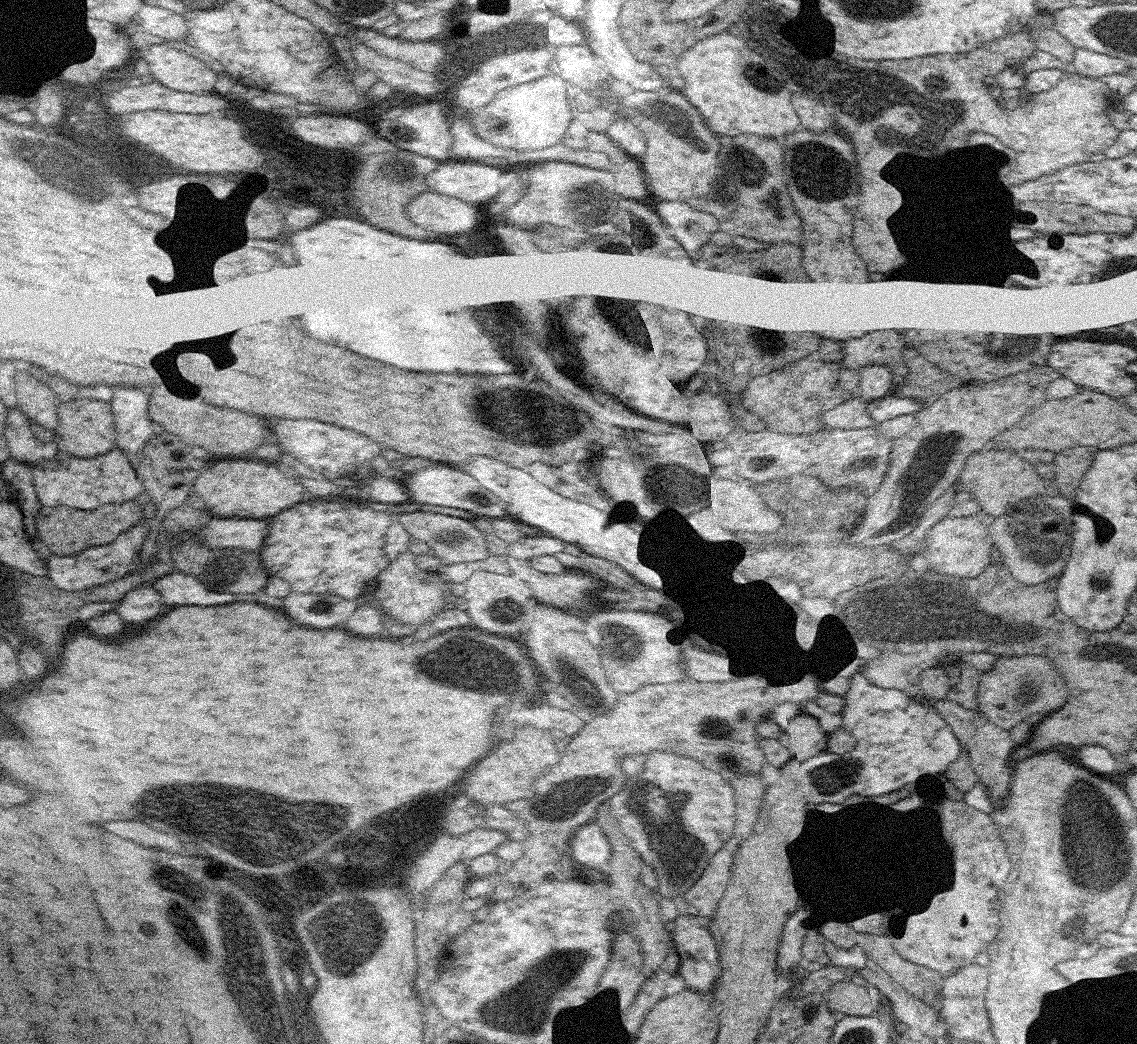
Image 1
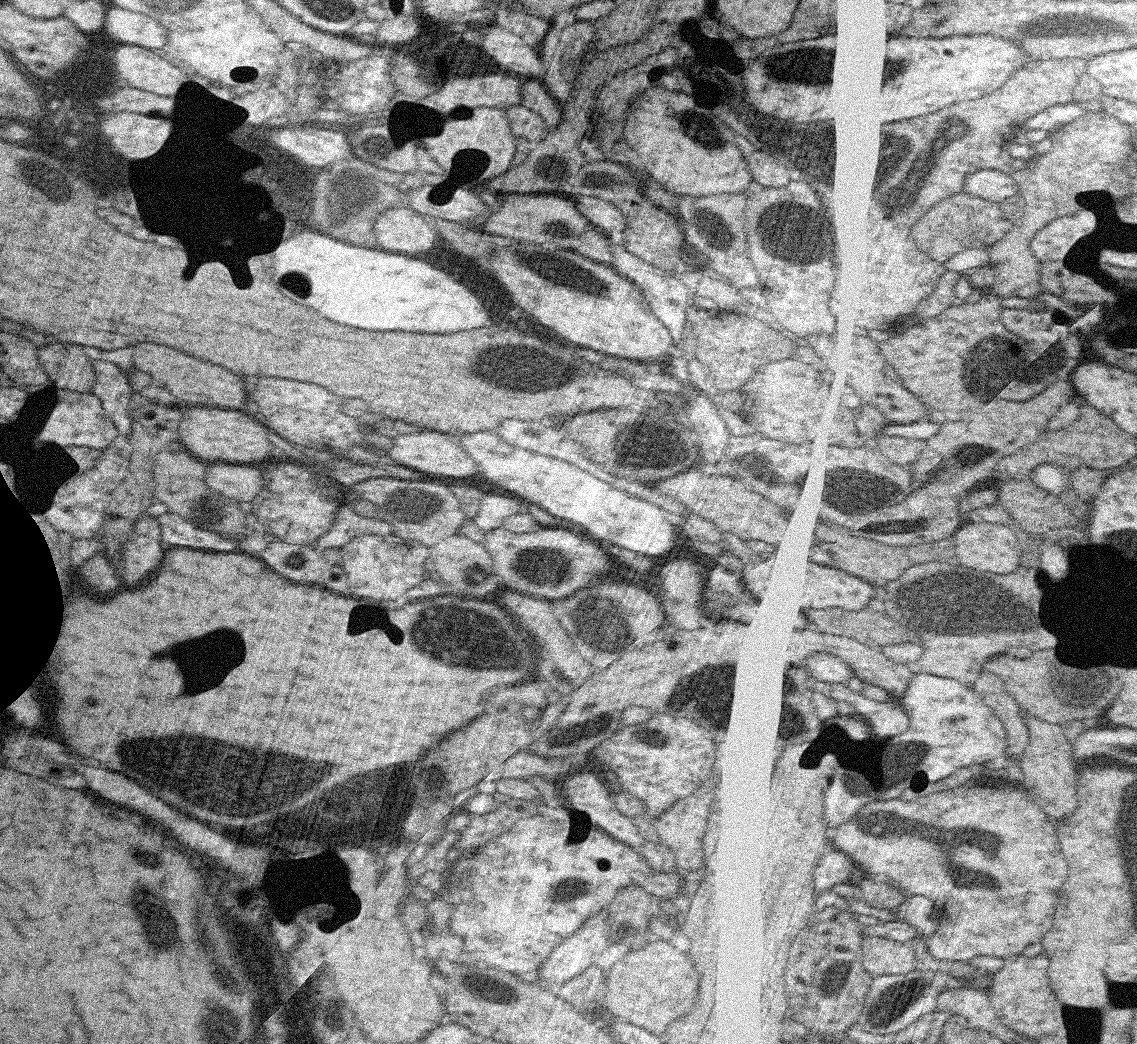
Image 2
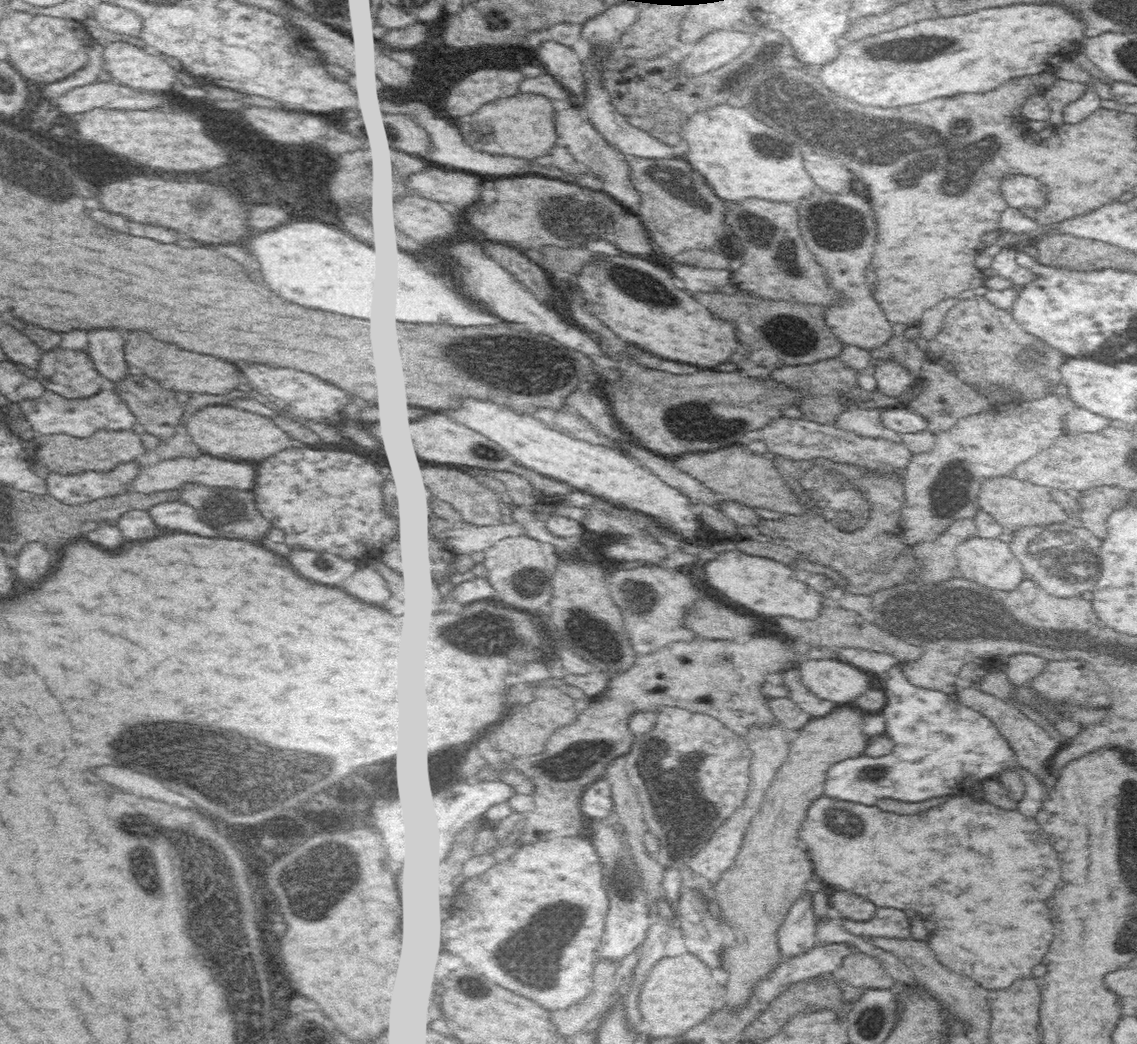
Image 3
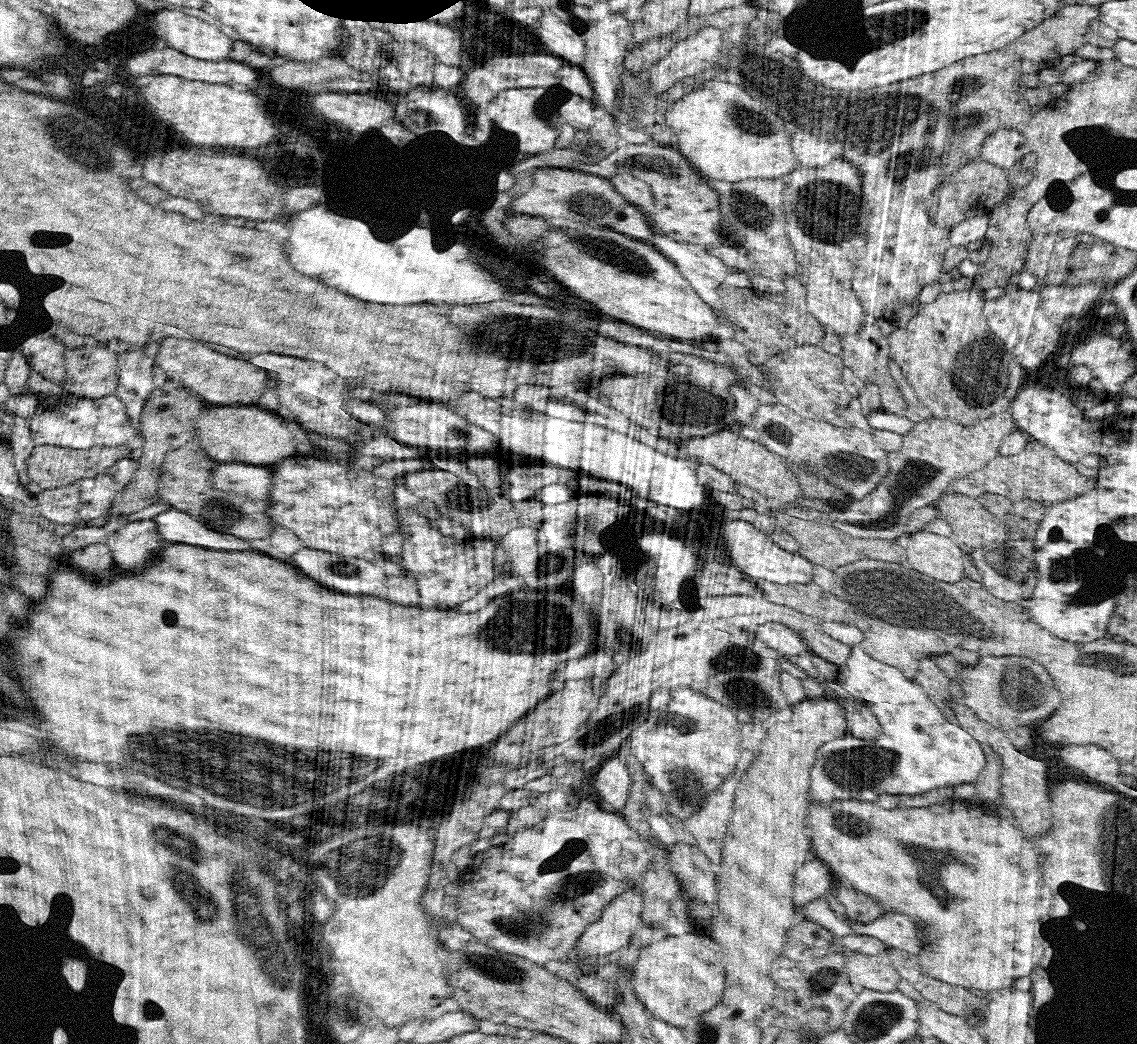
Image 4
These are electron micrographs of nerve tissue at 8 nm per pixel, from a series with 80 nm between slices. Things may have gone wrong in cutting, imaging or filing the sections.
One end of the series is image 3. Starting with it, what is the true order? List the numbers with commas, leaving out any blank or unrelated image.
3, 1, 4, 2

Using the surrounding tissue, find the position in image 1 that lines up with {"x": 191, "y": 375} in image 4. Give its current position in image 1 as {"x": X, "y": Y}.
{"x": 194, "y": 426}

